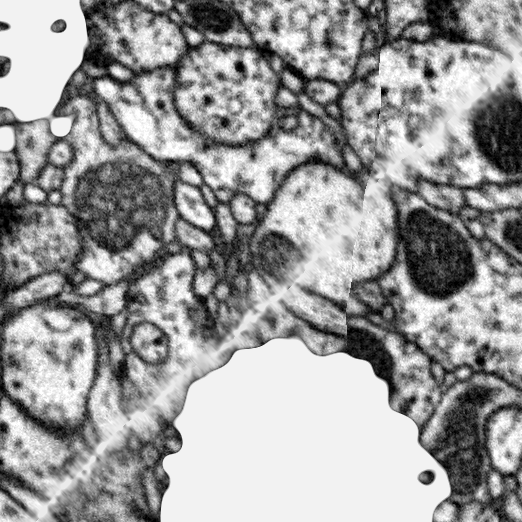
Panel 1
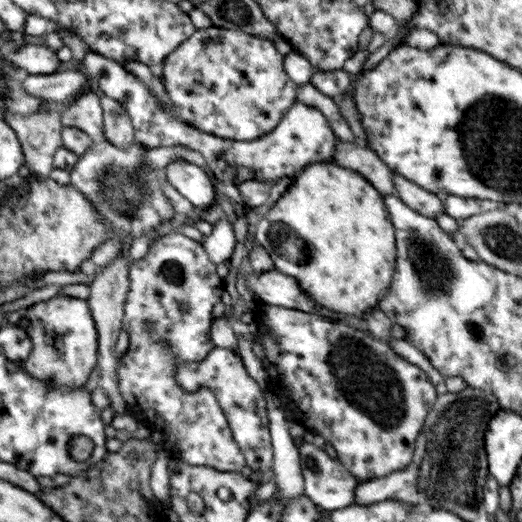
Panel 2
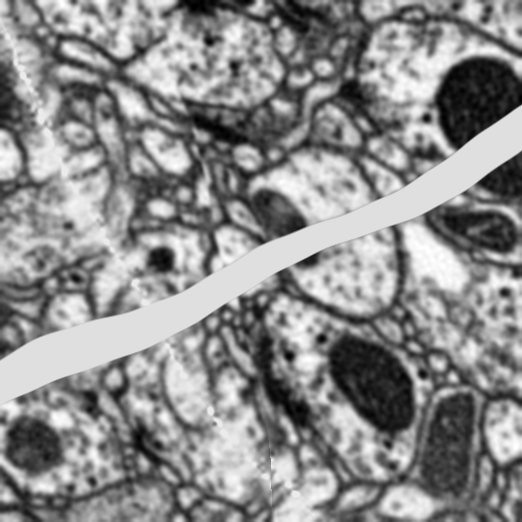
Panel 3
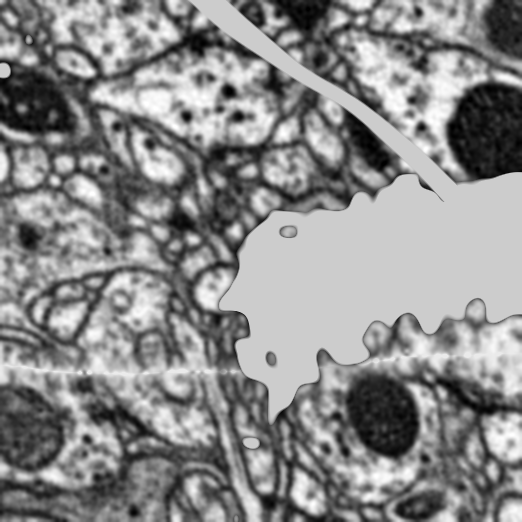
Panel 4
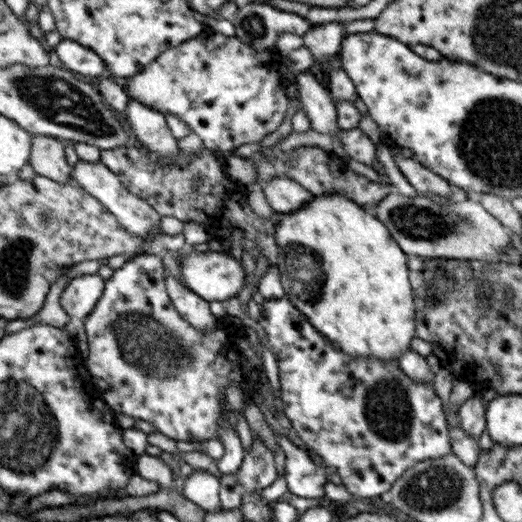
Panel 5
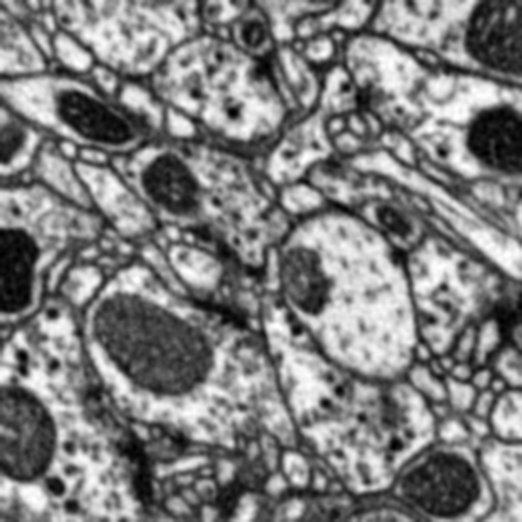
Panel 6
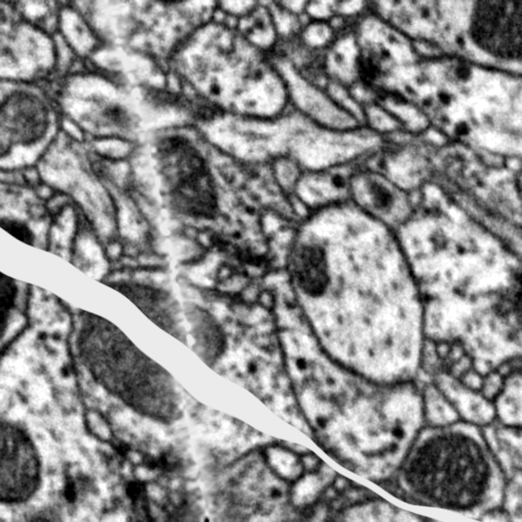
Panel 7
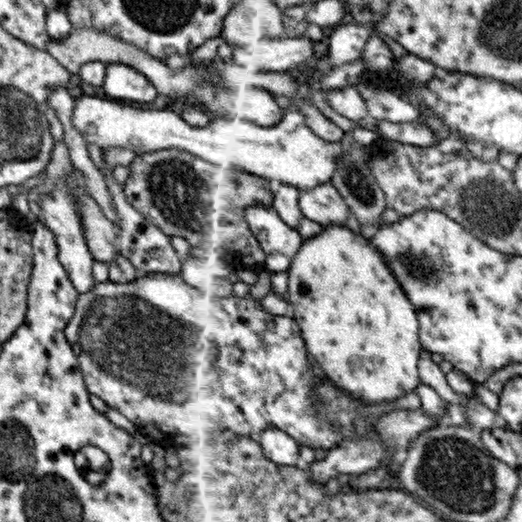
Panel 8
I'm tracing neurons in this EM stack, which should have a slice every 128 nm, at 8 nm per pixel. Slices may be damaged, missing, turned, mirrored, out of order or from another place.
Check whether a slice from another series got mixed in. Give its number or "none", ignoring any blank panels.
none

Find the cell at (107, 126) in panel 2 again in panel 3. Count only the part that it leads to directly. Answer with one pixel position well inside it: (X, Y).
(111, 276)

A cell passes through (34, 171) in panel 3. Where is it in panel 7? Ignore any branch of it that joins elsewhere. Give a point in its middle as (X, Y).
(65, 168)

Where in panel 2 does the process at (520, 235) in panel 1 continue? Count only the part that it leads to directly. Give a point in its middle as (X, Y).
(500, 241)

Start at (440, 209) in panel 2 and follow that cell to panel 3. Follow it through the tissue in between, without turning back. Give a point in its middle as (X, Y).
(391, 154)

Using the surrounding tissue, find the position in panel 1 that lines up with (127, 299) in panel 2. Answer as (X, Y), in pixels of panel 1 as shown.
(122, 314)

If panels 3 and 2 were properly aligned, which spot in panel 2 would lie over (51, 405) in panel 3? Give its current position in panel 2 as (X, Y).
(38, 376)

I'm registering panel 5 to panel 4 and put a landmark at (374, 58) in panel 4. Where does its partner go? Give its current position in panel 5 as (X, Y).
(377, 62)

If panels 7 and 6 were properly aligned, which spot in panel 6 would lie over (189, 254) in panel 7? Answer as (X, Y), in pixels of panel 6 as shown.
(189, 265)

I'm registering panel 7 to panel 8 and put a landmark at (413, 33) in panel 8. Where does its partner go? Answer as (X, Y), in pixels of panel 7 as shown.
(417, 25)

